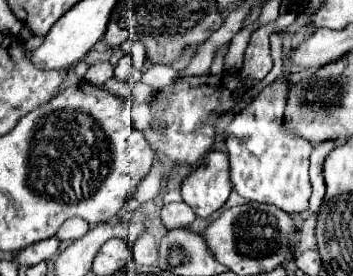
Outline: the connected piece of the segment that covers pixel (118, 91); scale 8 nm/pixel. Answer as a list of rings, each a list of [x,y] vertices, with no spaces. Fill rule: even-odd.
[[[114,77],[109,79],[109,81],[105,81],[105,85],[103,85],[107,91],[111,91],[111,93],[115,93],[115,95],[119,95],[121,99],[128,99],[130,97],[130,86],[128,83],[124,83],[118,81]]]

